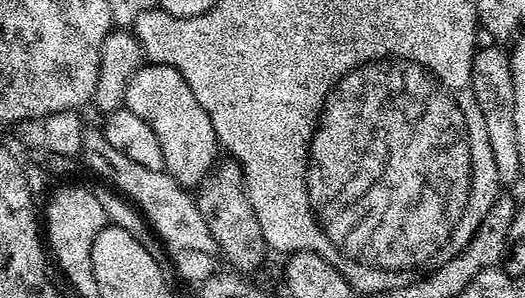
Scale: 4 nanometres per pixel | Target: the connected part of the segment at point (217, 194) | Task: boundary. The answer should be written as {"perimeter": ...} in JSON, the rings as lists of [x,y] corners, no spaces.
{"perimeter":[[[234,160],[220,161],[205,185],[198,191],[197,201],[201,216],[205,216],[205,224],[209,224],[209,232],[213,232],[213,240],[219,245],[218,253],[228,262],[232,271],[243,276],[251,276],[254,270],[263,266],[269,255],[269,247],[261,232],[261,224],[257,220],[257,212],[253,212],[253,204],[249,204],[247,189],[243,183],[243,170]]]}

